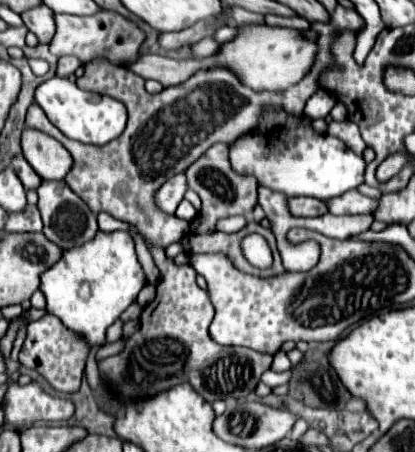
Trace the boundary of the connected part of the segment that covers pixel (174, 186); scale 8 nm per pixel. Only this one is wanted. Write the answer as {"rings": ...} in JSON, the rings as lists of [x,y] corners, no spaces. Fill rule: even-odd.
{"rings":[[[180,173],[178,177],[166,181],[154,195],[154,203],[160,211],[168,213],[168,215],[174,215],[178,203],[184,199],[184,193],[186,193],[186,177],[184,173]]]}

